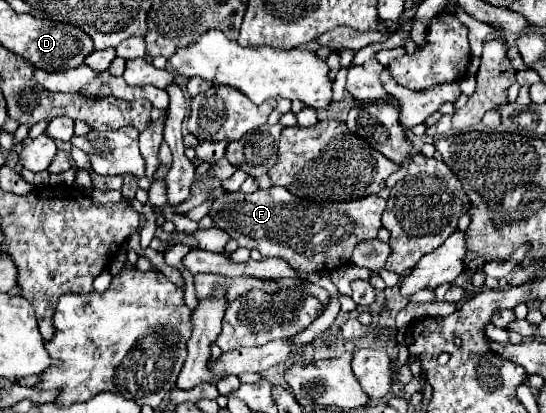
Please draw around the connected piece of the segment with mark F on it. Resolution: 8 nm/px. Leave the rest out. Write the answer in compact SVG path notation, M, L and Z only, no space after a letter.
M270 187L270 189L260 189L256 193L226 193L220 199L214 201L210 217L216 221L216 227L226 231L232 239L238 241L240 247L246 249L258 249L264 257L282 257L286 259L292 267L298 271L334 271L346 263L350 263L352 251L358 243L374 239L378 231L382 229L382 211L386 207L386 201L380 195L370 195L358 201L348 201L348 203L314 203L300 199L292 195L284 187Z

